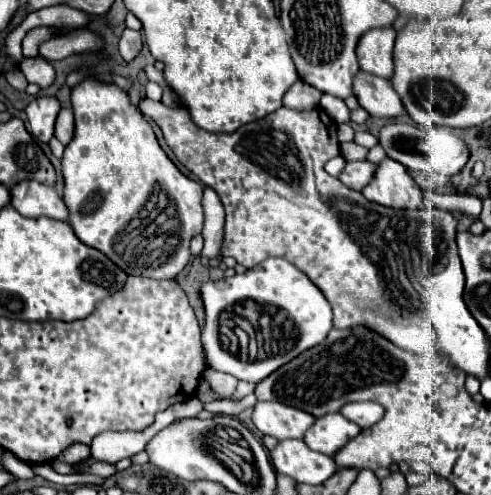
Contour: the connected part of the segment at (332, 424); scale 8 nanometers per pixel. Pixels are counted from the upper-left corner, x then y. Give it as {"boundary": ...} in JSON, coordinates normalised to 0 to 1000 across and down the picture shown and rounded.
{"boundary":[[[666,834],[666,838],[650,842],[633,859],[633,867],[625,867],[617,891],[637,911],[650,911],[650,915],[662,915],[674,923],[699,899],[707,899],[711,887],[719,887],[731,871],[735,871],[735,863],[723,859],[719,851],[707,851],[695,834]]]}

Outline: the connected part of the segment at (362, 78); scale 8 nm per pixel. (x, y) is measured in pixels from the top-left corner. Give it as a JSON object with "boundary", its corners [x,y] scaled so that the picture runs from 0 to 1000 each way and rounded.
{"boundary":[[[727,147],[719,164],[719,192],[731,212],[760,236],[809,236],[825,228],[821,208],[792,164],[756,156],[756,147]]]}

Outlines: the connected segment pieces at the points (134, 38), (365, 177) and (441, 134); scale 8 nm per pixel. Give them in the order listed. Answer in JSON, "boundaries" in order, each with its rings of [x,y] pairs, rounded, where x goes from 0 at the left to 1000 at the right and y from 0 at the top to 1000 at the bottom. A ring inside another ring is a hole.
{"boundaries":[[[[255,59],[251,71],[246,71],[246,83],[242,83],[242,107],[263,127],[263,123],[271,123],[283,111],[287,91],[291,91],[287,67],[283,63],[267,63],[267,59]]],[[[707,325],[703,341],[690,354],[690,366],[723,386],[735,386],[739,374],[747,374],[756,366],[764,349],[764,329],[752,325]]],[[[792,248],[776,257],[772,289],[796,321],[821,329],[829,341],[857,345],[870,354],[894,349],[894,354],[919,358],[935,349],[955,321],[955,301],[947,285],[919,257],[862,257],[857,261],[829,248]]]]}

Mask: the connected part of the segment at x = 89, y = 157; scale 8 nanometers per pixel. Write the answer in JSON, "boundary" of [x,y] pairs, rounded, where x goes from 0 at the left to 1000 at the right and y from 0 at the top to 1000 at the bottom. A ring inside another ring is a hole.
{"boundary":[[[177,160],[165,172],[157,172],[145,188],[145,208],[149,208],[149,228],[153,228],[153,277],[149,285],[132,297],[132,313],[124,321],[128,333],[128,370],[132,370],[132,386],[128,386],[128,406],[141,422],[141,455],[149,459],[153,475],[181,499],[202,503],[206,511],[214,511],[234,535],[242,535],[242,543],[251,543],[259,556],[279,556],[279,560],[303,560],[303,564],[356,564],[385,531],[389,523],[389,507],[385,507],[385,491],[397,475],[409,471],[413,459],[413,418],[409,418],[409,398],[413,398],[413,378],[409,370],[389,366],[385,358],[377,358],[356,333],[352,325],[336,313],[336,305],[324,297],[320,277],[308,261],[308,253],[295,244],[295,236],[287,232],[283,220],[275,220],[263,204],[263,192],[255,184],[246,184],[238,172],[214,172],[202,168],[193,160]]]}

